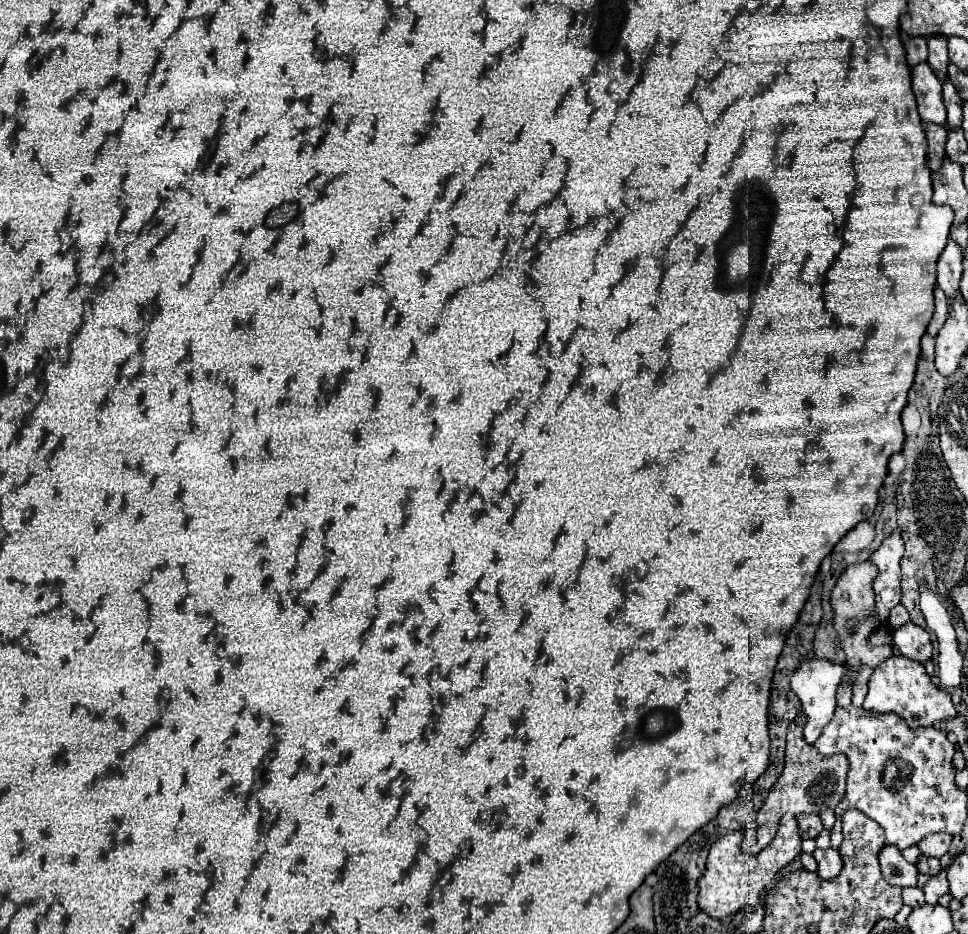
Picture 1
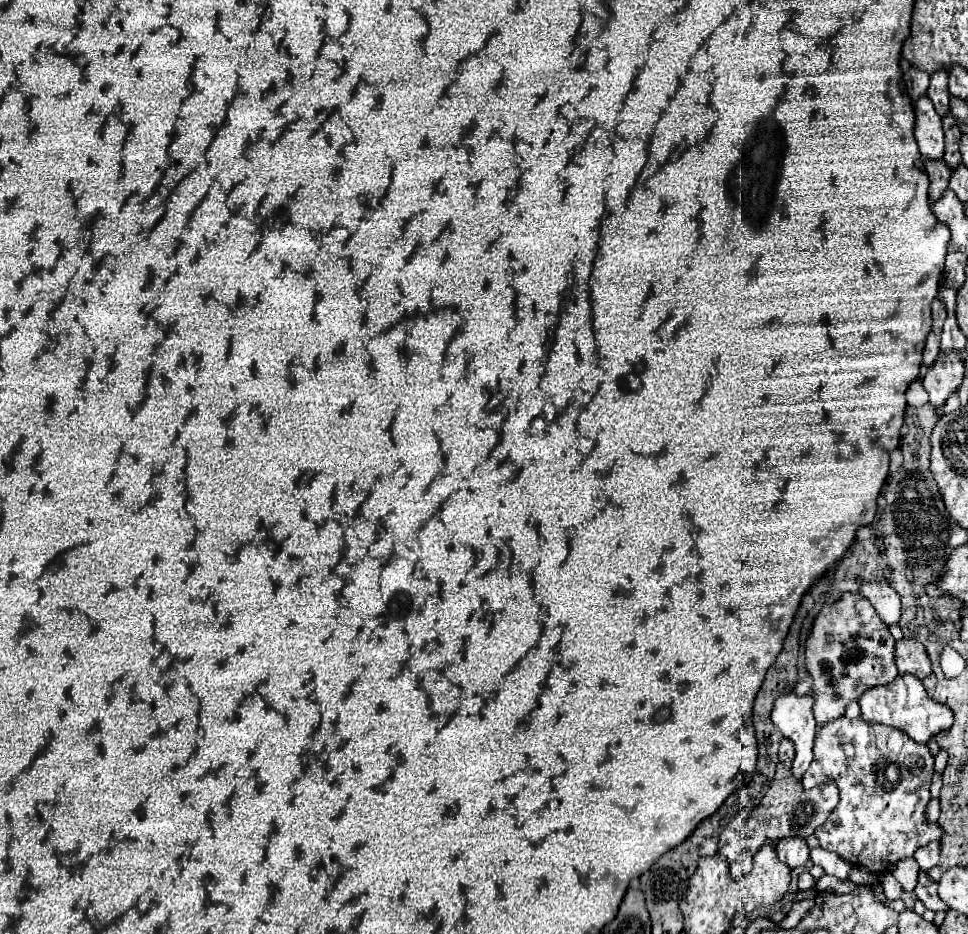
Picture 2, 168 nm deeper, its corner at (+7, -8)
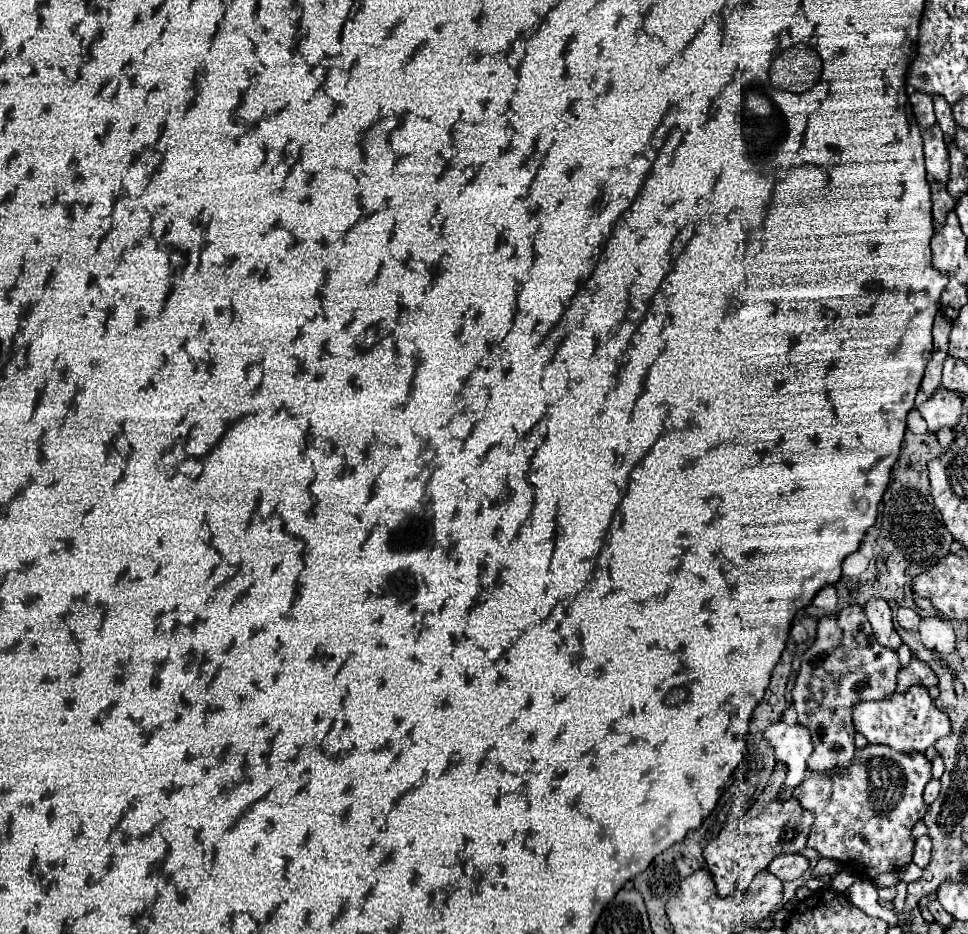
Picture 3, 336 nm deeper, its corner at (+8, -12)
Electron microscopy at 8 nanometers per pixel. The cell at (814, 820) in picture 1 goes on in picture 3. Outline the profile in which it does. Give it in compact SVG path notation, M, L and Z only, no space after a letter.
M780 854L772 864L768 864L768 870L784 882L796 880L808 870L808 860L802 854Z

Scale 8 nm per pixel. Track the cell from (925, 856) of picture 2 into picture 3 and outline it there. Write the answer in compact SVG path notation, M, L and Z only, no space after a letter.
M928 836L918 838L916 848L914 848L914 864L918 868L926 868L930 862L930 852L932 852L932 840Z

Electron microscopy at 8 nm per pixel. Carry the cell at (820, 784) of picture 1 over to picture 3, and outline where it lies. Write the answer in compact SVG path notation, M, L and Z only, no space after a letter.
M778 762L758 800L750 808L740 812L734 804L720 836L714 838L704 848L706 868L714 876L718 896L730 896L732 892L746 890L752 878L756 876L756 872L764 870L772 862L772 858L776 858L778 854L788 854L788 852L790 854L802 852L806 848L814 814L802 808L796 798L788 798L788 800L780 798L784 778L786 778L786 766Z

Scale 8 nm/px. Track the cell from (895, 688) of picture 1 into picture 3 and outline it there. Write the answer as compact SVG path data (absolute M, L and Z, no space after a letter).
M912 686L908 692L894 692L884 700L860 700L854 706L854 726L868 742L888 744L898 752L924 752L928 746L952 730L948 716L936 708L924 686Z

